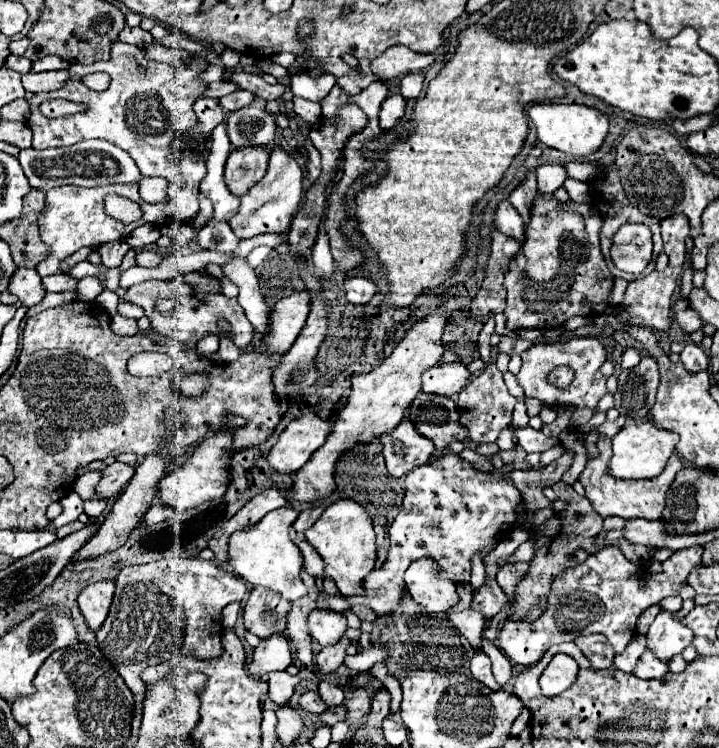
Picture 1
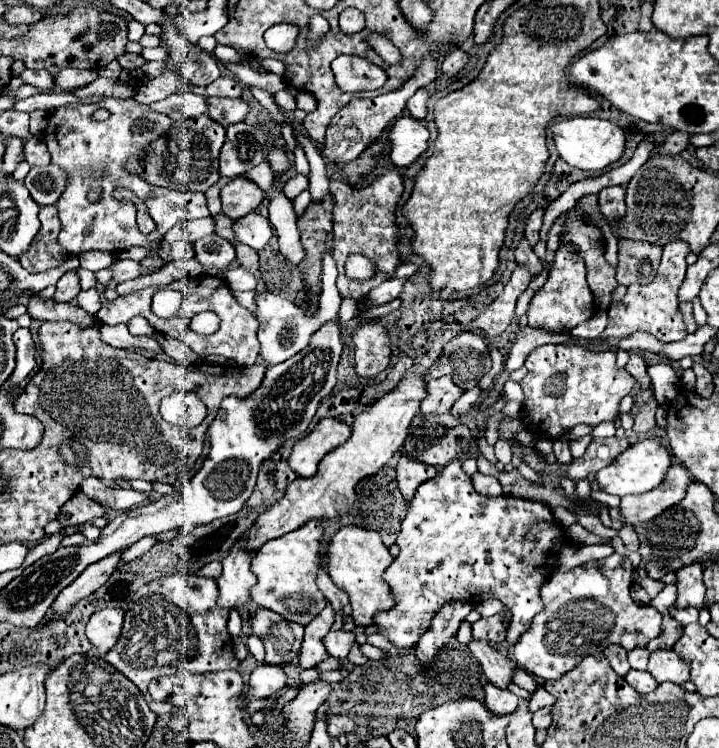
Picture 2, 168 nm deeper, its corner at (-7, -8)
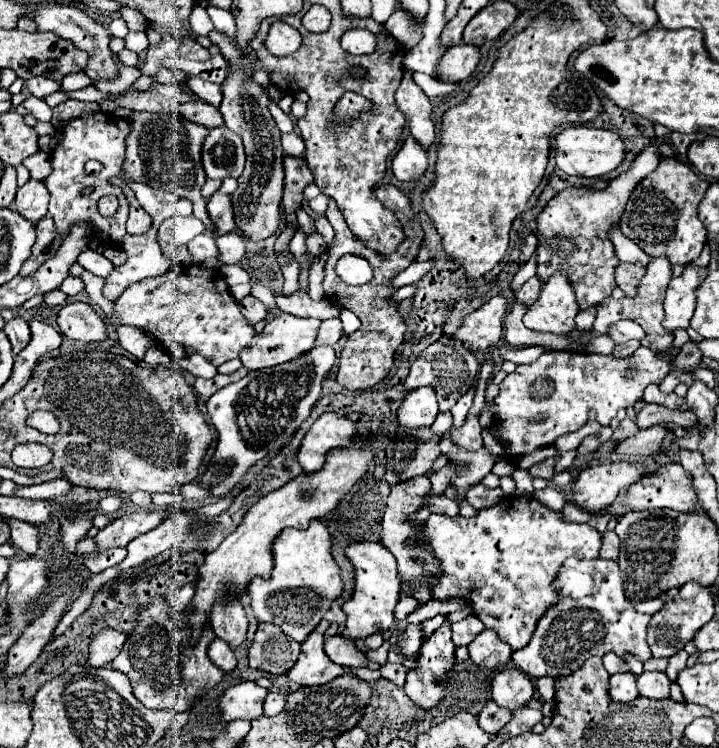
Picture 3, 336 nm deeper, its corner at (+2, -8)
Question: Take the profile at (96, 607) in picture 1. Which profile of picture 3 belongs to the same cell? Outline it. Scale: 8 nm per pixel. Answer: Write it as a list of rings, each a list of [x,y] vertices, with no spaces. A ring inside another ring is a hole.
[[[102,628],[98,630],[88,646],[88,664],[94,668],[110,666],[114,656],[120,652],[122,644],[126,640],[126,634],[116,628]]]

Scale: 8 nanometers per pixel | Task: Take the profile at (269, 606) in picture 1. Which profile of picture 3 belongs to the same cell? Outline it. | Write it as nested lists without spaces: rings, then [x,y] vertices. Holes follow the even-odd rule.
[[[258,624],[254,642],[248,650],[250,668],[258,668],[270,674],[286,674],[300,654],[300,644],[284,636],[282,628],[274,624]]]

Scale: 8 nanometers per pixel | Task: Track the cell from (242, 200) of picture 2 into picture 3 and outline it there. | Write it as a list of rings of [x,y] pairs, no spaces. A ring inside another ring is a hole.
[[[216,192],[208,200],[208,214],[216,226],[214,236],[222,236],[222,234],[230,232],[232,228],[236,228],[234,216],[232,216],[232,196],[228,196],[224,192]]]

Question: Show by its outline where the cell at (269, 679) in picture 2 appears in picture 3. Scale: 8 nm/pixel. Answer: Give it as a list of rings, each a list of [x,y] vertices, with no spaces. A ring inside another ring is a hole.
[[[244,680],[240,684],[230,686],[220,698],[222,720],[232,722],[236,718],[254,720],[262,714],[262,704],[268,690],[260,688],[254,680]]]

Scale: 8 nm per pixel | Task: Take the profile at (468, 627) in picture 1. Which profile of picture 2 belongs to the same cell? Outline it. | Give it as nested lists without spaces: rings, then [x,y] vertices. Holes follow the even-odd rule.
[[[471,640],[469,650],[481,662],[483,672],[489,678],[489,682],[497,684],[497,688],[501,688],[501,690],[507,690],[509,684],[513,682],[517,662],[513,662],[511,658],[499,654],[493,646],[489,646],[489,644],[481,642],[481,640]]]

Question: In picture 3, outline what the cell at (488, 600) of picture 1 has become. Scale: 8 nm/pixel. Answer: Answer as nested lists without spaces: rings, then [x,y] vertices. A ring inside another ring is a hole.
[[[484,628],[472,640],[468,644],[468,650],[470,650],[470,660],[488,670],[498,670],[500,666],[506,666],[512,656],[512,650],[508,648],[508,644],[504,644],[490,628]]]

